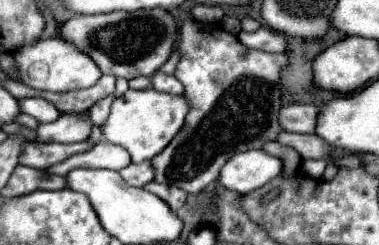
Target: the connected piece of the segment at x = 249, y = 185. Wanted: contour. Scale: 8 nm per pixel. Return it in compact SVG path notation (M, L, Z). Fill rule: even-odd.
M252 149L236 153L224 163L224 169L220 171L220 183L230 191L246 195L264 187L280 173L282 161L278 157L272 157L262 149Z

